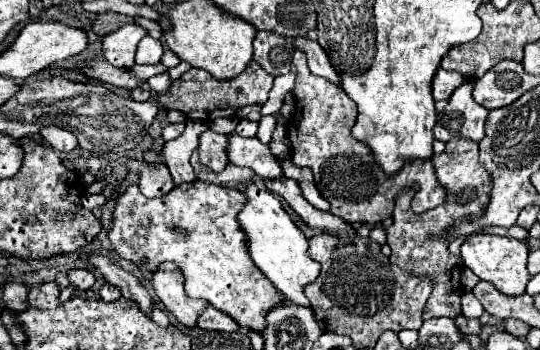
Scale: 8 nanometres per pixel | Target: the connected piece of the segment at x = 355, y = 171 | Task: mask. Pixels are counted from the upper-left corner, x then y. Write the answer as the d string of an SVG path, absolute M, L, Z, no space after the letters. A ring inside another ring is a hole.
M302 51L294 53L296 65L296 85L294 95L296 102L294 115L288 121L288 139L292 143L292 159L300 167L310 167L316 179L316 187L322 197L330 203L330 213L342 217L348 223L366 223L374 225L388 217L392 217L396 197L402 189L418 183L424 191L438 189L438 205L446 201L446 189L436 181L434 169L430 167L430 159L410 161L400 173L388 177L374 163L370 149L356 141L350 135L356 119L356 103L332 81L314 75L306 65L306 55ZM416 165L416 167L412 167ZM412 169L416 169L416 181L412 179Z

